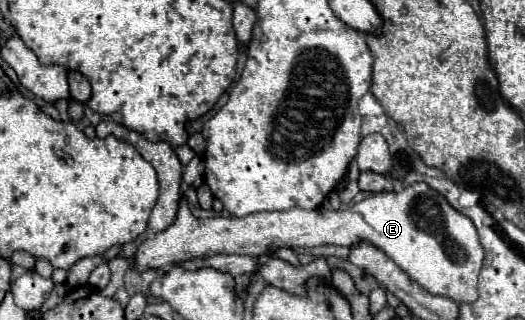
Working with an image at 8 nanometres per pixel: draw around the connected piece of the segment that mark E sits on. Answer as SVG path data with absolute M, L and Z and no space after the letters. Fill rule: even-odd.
M415 182L401 192L371 194L343 210L291 208L285 212L257 212L243 218L217 216L201 220L195 218L189 212L187 202L181 200L177 220L167 230L143 240L137 246L131 258L131 268L137 272L163 270L177 262L215 254L261 256L267 250L281 246L311 248L335 244L353 248L361 242L369 242L383 250L429 294L445 296L459 304L477 300L477 276L483 264L483 248L475 224L425 182Z

